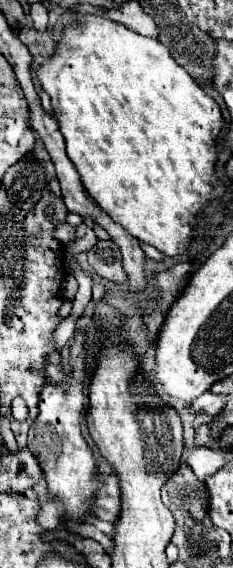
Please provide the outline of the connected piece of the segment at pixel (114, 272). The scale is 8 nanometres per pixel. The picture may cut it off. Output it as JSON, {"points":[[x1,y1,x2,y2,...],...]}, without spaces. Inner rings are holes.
{"points":[[100,240,92,250,88,250,88,264,96,274,114,284,126,282,126,272,122,268,120,248,112,240]]}

